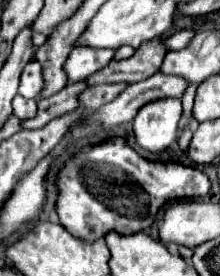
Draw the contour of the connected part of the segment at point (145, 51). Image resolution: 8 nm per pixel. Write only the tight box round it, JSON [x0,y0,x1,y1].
[84,39,166,85]

